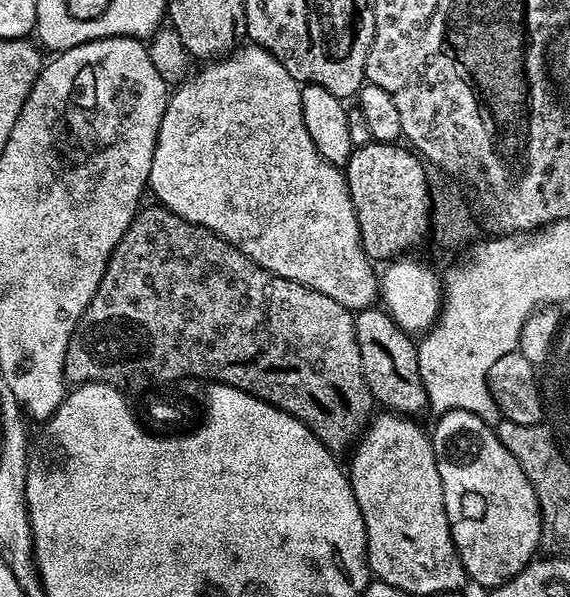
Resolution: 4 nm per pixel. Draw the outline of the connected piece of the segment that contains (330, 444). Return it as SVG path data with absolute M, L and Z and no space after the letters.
M152 204L149 210L141 209L126 228L122 240L118 240L118 244L106 264L106 272L98 284L98 292L94 292L86 312L82 312L74 332L70 336L70 344L66 348L66 360L64 361L64 377L72 384L85 382L124 384L132 380L127 380L127 378L132 378L135 374L149 374L152 377L149 379L159 380L161 383L176 382L179 378L205 378L205 383L208 384L233 386L294 416L302 424L306 424L306 428L310 428L312 435L326 449L333 452L341 452L340 450L344 449L347 451L349 448L355 447L364 431L368 429L370 419L374 414L374 409L372 410L374 399L362 372L362 356L358 352L353 311L338 304L338 300L330 300L330 296L322 296L322 292L312 290L308 286L303 286L294 280L283 278L262 268L254 260L247 258L237 246L230 245L225 238L174 212L165 210L159 204Z

